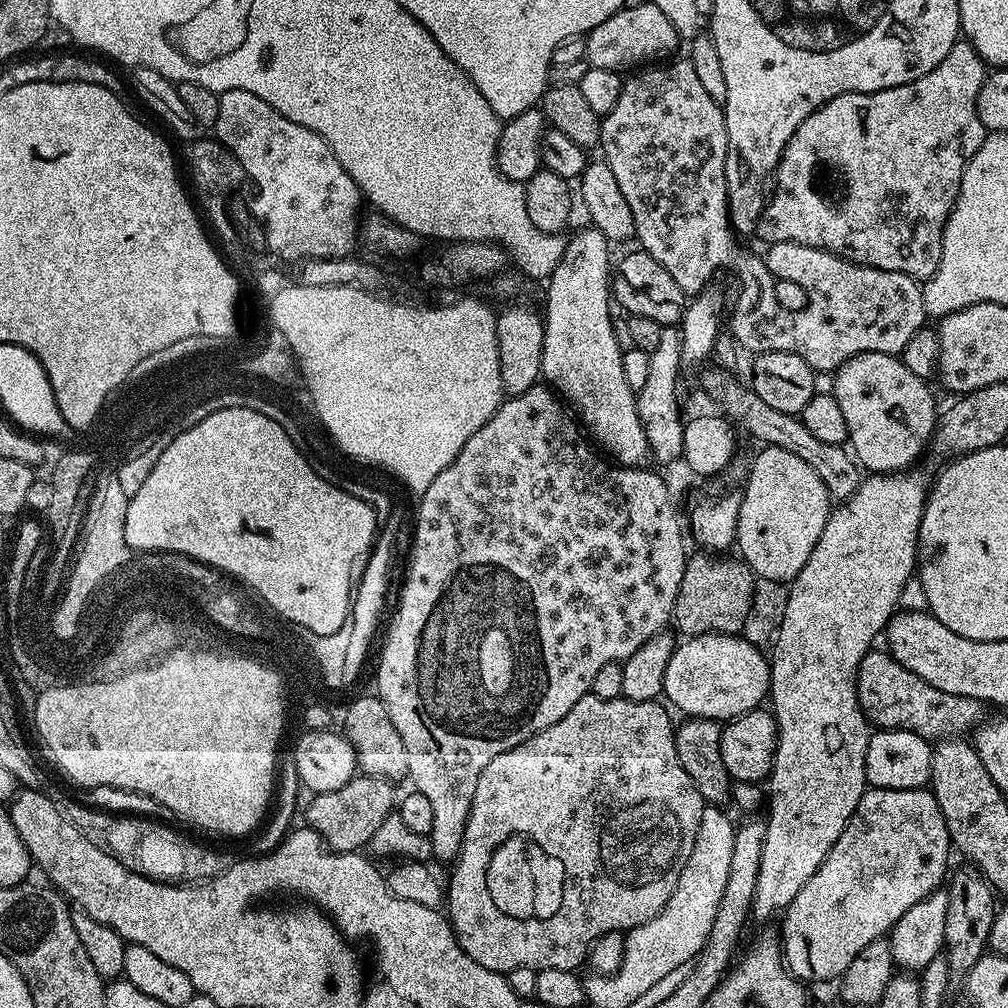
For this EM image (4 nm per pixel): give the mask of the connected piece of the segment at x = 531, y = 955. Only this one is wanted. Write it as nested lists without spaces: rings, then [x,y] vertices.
[[[586,695],[572,707],[566,718],[554,722],[554,726],[534,734],[526,742],[498,754],[498,758],[482,770],[474,790],[464,841],[451,865],[452,881],[446,884],[446,915],[452,922],[452,931],[464,953],[474,958],[478,966],[505,974],[518,970],[518,966],[530,966],[537,970],[576,970],[580,963],[583,965],[587,961],[592,943],[598,938],[611,932],[624,934],[629,928],[641,928],[660,913],[666,902],[670,902],[670,894],[674,894],[674,886],[678,886],[678,874],[682,874],[690,858],[690,850],[694,850],[694,838],[698,838],[698,826],[702,822],[706,801],[702,794],[698,794],[690,774],[682,770],[682,762],[678,762],[674,723],[668,717],[669,709],[661,704],[656,700],[634,702],[623,696],[598,698]]]

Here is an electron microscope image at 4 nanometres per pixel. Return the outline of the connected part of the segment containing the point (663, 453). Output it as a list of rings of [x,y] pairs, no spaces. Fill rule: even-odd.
[[[674,326],[662,327],[661,341],[658,347],[650,353],[648,379],[640,391],[637,391],[636,405],[639,418],[646,430],[649,451],[655,458],[668,464],[683,455],[682,438],[684,437],[684,417],[680,412],[678,400],[678,376],[682,370],[681,333]]]

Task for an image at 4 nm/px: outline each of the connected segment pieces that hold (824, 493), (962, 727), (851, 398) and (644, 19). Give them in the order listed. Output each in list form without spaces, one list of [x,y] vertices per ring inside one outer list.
[[[771,446],[759,450],[761,452],[752,460],[752,469],[748,472],[748,481],[740,496],[735,547],[740,548],[739,559],[747,564],[753,576],[761,581],[791,582],[800,573],[802,566],[806,566],[806,558],[810,558],[814,546],[818,546],[818,538],[822,538],[822,530],[826,530],[830,497],[826,486],[822,486],[822,478],[818,478],[818,474],[814,474],[814,470],[810,470],[810,466],[802,462],[802,458],[790,454],[790,450]]]
[[[869,650],[864,655],[856,675],[858,702],[860,703],[860,709],[864,711],[864,717],[867,718],[869,725],[875,726],[880,730],[886,728],[906,730],[907,732],[918,734],[923,740],[939,742],[963,737],[965,734],[971,733],[985,719],[986,713],[984,712],[986,712],[986,708],[980,701],[969,696],[946,694],[946,690],[938,690],[938,686],[930,686],[930,682],[918,678],[918,674],[906,670],[906,666],[899,664],[887,651],[876,651]]]
[[[867,352],[852,356],[841,368],[834,373],[831,395],[836,397],[842,414],[846,417],[848,427],[847,443],[854,453],[855,459],[869,473],[887,474],[889,472],[903,472],[911,469],[912,464],[924,452],[924,447],[929,447],[936,430],[938,407],[932,397],[929,381],[918,378],[918,374],[910,374],[900,360],[899,355],[878,354]]]
[[[647,2],[640,6],[619,8],[613,16],[606,18],[606,22],[602,22],[602,26],[594,26],[594,30],[586,36],[586,59],[593,68],[628,74],[641,66],[671,57],[676,44],[678,37],[666,14],[662,14],[658,6]]]

